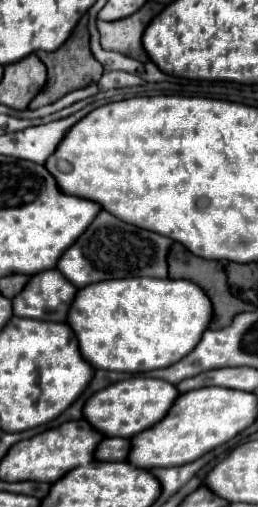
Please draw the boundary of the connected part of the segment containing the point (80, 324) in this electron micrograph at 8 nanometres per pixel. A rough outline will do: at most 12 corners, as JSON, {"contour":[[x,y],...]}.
{"contour":[[109,279],[67,323],[93,369],[179,361],[211,321],[191,281]]}

